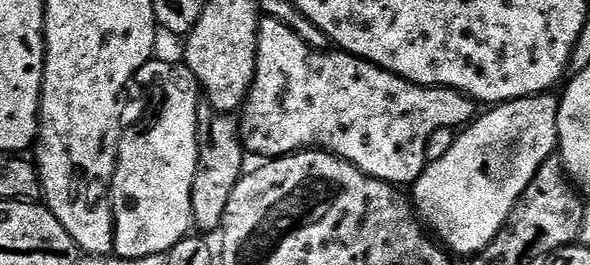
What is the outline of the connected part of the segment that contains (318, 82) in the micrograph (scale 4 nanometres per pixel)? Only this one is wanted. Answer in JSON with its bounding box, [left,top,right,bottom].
[237,16,476,187]

